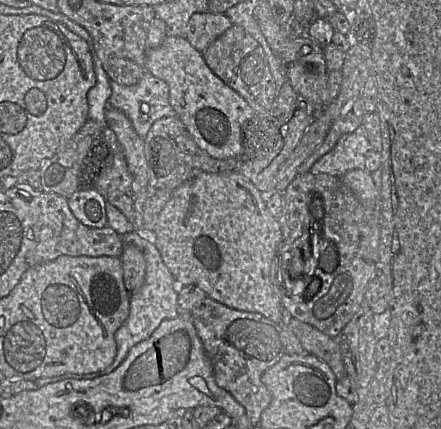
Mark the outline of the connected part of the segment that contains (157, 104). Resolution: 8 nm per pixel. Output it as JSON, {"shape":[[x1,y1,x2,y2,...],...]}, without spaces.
{"shape":[[145,72,139,81,131,86,123,86,110,80,111,96,108,107,122,110,131,120,134,129,143,139,148,134,155,121,164,117,176,116,170,104,169,87,162,79]]}

